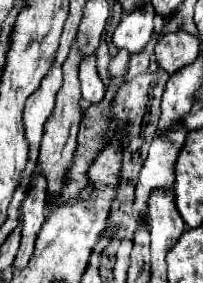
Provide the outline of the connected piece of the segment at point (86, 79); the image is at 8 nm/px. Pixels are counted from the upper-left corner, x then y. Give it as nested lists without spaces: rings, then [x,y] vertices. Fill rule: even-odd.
[[[93,55],[83,59],[83,63],[79,65],[79,81],[81,81],[81,95],[83,95],[83,99],[87,99],[89,103],[97,103],[97,101],[103,99],[105,85],[99,79],[97,59]]]

